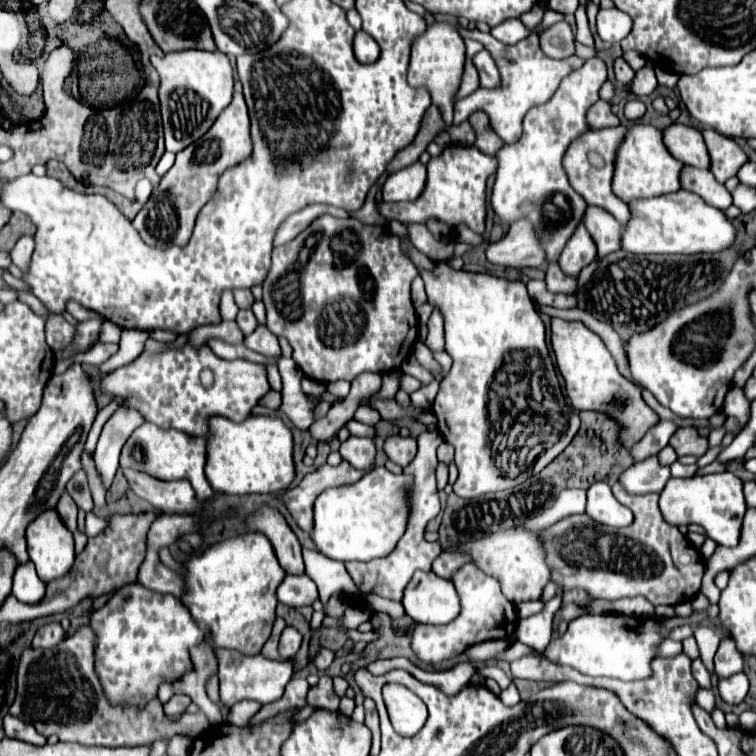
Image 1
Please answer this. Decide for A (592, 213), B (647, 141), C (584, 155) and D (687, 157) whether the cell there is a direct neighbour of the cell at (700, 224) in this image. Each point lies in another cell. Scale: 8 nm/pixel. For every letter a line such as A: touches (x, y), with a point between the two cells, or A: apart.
A: touches (621, 239)
B: touches (655, 197)
C: touches (630, 217)
D: apart

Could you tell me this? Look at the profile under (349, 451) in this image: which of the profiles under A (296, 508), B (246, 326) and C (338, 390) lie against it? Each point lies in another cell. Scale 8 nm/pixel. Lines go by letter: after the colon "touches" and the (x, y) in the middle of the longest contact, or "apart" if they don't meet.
A: touches (352, 466)
B: apart
C: apart

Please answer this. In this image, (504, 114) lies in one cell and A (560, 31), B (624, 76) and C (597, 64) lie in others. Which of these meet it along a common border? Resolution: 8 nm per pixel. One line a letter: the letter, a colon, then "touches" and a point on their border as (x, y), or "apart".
A: touches (549, 55)
B: apart
C: touches (547, 101)

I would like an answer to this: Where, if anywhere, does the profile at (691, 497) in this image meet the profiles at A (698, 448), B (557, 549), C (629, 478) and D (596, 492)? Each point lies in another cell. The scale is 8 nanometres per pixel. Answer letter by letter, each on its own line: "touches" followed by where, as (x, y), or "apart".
A: apart
B: touches (662, 513)
C: touches (665, 485)
D: apart

